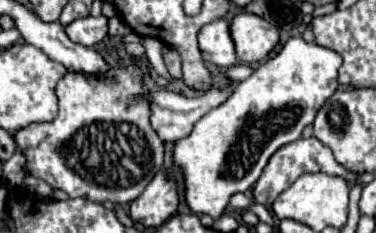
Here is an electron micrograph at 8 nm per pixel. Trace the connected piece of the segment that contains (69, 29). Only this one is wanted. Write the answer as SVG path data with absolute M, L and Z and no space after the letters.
M86 16L86 18L78 18L78 20L70 22L64 30L72 42L78 42L82 46L94 46L106 36L108 28L106 28L104 16L100 16L100 18Z

